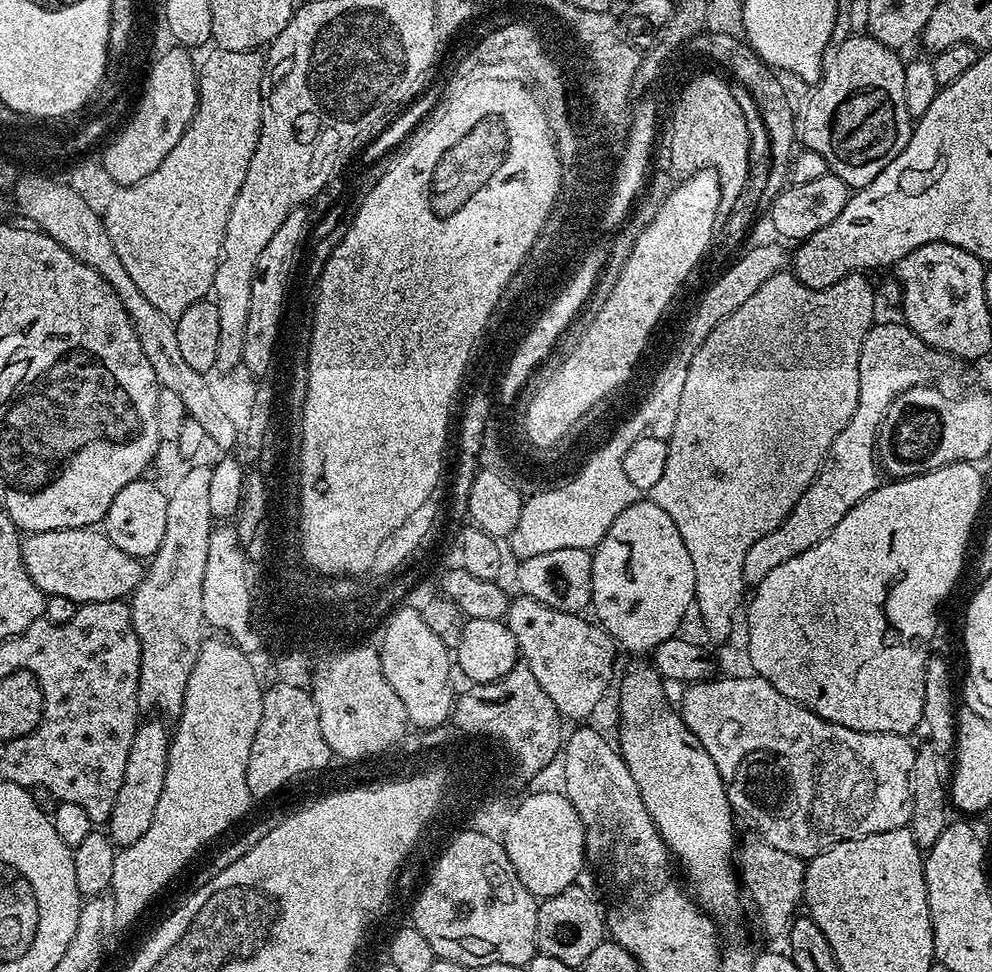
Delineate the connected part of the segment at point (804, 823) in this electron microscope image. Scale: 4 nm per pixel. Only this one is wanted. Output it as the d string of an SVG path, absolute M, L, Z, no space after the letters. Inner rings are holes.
M744 674L744 692L772 692L772 696L776 696L776 704L760 704L760 708L756 708L756 704L748 704L748 716L752 716L752 720L748 720L748 728L744 728L745 758L740 764L734 764L732 768L728 768L728 772L722 770L719 774L723 779L728 801L731 802L735 817L754 830L753 833L759 839L766 841L770 846L775 846L778 850L786 850L786 854L811 858L835 844L841 844L847 840L857 840L863 836L878 834L886 830L903 828L911 821L912 771L914 770L916 748L914 744L911 744L911 739L908 736L899 736L893 732L859 732L850 730L846 726L838 726L834 722L814 714L806 706L786 698L786 694L780 694L778 690L774 690L774 686L770 686L770 682L766 682L766 678L755 674Z

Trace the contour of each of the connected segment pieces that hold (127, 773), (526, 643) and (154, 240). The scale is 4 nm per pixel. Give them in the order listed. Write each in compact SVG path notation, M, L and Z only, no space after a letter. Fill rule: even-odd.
M145 719L136 729L134 742L130 742L130 758L126 758L122 790L118 790L118 798L114 798L114 810L106 825L107 834L116 846L133 844L142 838L142 834L146 834L150 822L154 822L158 798L162 798L168 769L170 728L164 725L167 723L163 719L155 719Z
M523 594L517 595L508 605L507 619L516 620L514 631L516 634L516 646L523 663L528 665L530 674L538 678L538 686L546 690L546 698L554 702L557 712L561 717L568 716L572 722L584 722L588 715L600 704L600 699L608 692L608 683L612 680L612 663L616 660L618 645L599 623L591 619L583 620L583 615L574 612L554 610L542 602Z
M213 47L212 53L201 63L198 68L198 102L194 110L194 118L178 138L178 144L166 158L162 158L162 166L154 170L154 174L146 174L142 182L124 185L124 191L112 199L108 213L102 217L106 226L106 234L110 234L110 242L114 242L114 250L118 258L122 258L122 266L126 266L126 274L134 281L134 286L142 290L142 298L154 306L154 310L162 310L162 314L175 318L186 310L186 306L192 306L194 302L205 299L212 291L214 274L220 261L220 251L222 250L222 238L226 230L226 218L230 214L230 206L234 206L234 198L238 198L238 190L242 190L242 182L246 182L246 170L250 170L250 158L254 158L254 150L258 146L260 137L260 123L262 122L262 106L264 105L264 93L262 85L264 82L264 62L265 57L259 51L239 52L238 50L226 50L225 48Z

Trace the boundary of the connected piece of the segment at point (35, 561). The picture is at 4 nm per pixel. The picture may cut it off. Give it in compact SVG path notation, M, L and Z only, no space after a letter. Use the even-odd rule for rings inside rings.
M96 526L33 532L23 537L20 549L26 574L30 574L34 586L38 586L45 597L70 598L77 606L131 597L146 571L141 561L126 554L126 550L118 550Z

